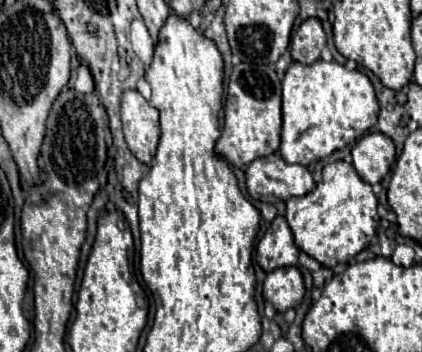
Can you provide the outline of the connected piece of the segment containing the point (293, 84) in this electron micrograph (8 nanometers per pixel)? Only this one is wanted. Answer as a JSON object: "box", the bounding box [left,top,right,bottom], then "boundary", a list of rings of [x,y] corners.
{"box":[280,59,378,165],"boundary":[[[318,59],[312,65],[292,63],[282,81],[280,155],[282,155],[282,159],[286,159],[286,163],[298,163],[298,165],[316,163],[316,161],[332,155],[334,151],[356,143],[376,123],[376,119],[378,119],[378,101],[374,95],[374,87],[364,73],[360,73],[356,69],[348,69],[336,61],[322,61],[322,59]]]}

